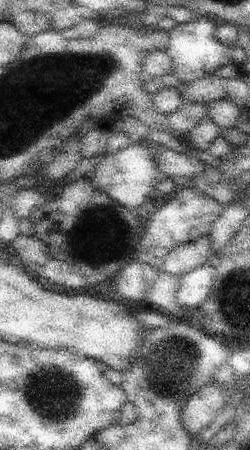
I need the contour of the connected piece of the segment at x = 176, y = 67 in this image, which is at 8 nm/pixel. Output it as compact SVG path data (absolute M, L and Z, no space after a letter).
M198 16L194 22L184 22L184 24L176 24L170 32L170 44L168 44L168 58L172 62L172 74L182 82L194 82L200 80L204 76L212 76L218 68L234 64L230 58L230 50L228 46L222 46L216 40L216 24L212 18L206 16Z

